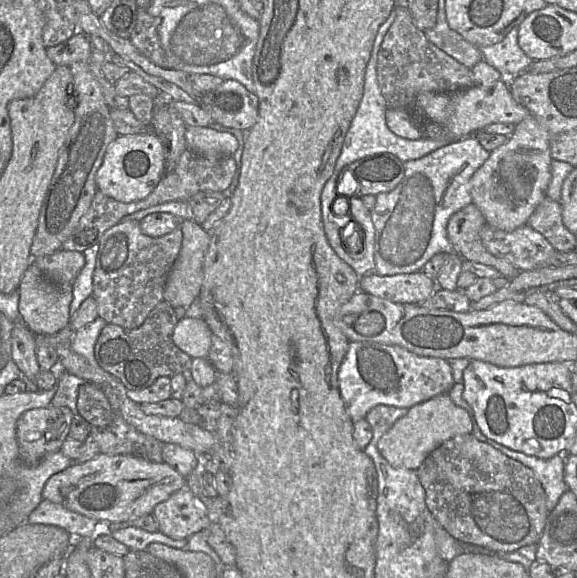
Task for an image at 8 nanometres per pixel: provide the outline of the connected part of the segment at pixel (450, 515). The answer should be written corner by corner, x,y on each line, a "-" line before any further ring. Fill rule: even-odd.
470,433
455,436
442,443
426,457
416,472
423,488
425,489
425,501
428,509
434,518
438,521
438,523
452,537
459,540
460,542
481,546
489,549
490,551
497,552
498,554
513,552
523,546
538,544
545,527
547,517
551,510
547,508
546,493
538,477
531,468
527,467
520,461
507,456
488,443
478,440
473,434

